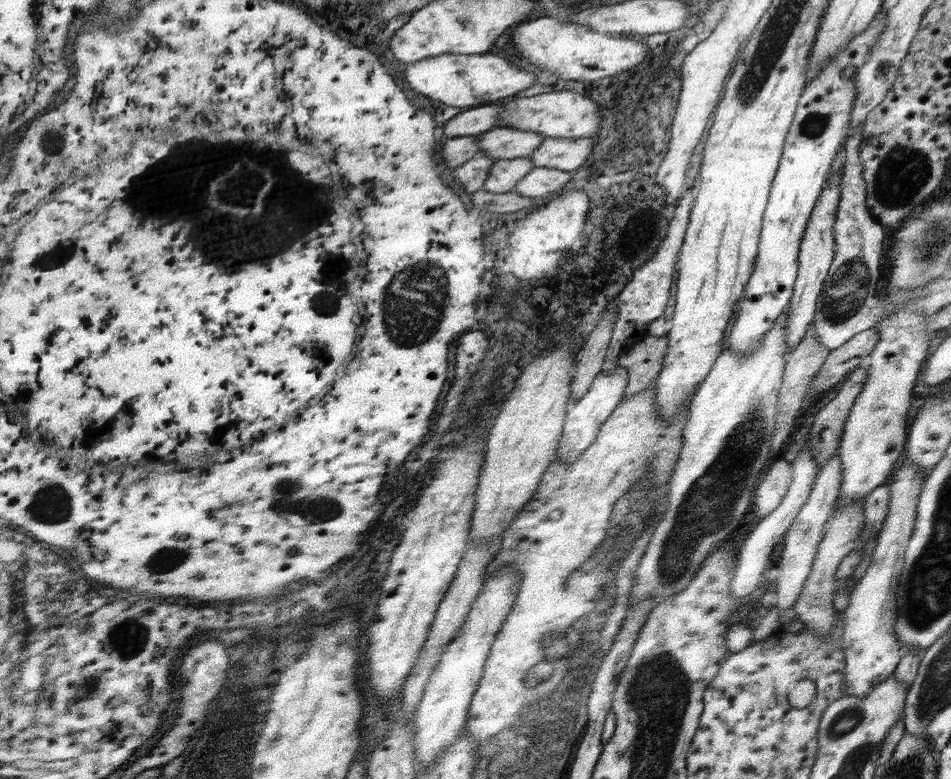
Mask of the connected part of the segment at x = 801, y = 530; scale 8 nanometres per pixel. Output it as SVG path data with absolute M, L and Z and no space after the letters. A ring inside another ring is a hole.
M832 455L822 466L822 470L817 472L816 483L814 484L813 494L809 496L807 503L797 514L797 518L790 525L788 531L783 535L782 542L784 549L780 554L780 561L777 568L779 570L776 581L776 603L778 610L784 610L794 606L806 579L812 570L814 557L822 540L825 524L832 518L835 511L835 504L839 499L840 485L842 485L842 465L840 457Z

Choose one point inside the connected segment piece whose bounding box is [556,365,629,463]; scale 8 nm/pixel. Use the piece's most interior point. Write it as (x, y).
(585, 417)

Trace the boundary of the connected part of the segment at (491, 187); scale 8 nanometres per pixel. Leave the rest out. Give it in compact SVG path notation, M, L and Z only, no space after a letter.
M529 157L494 161L488 178L484 181L483 189L497 194L513 192L518 181L522 180L534 167L536 166L532 164Z

